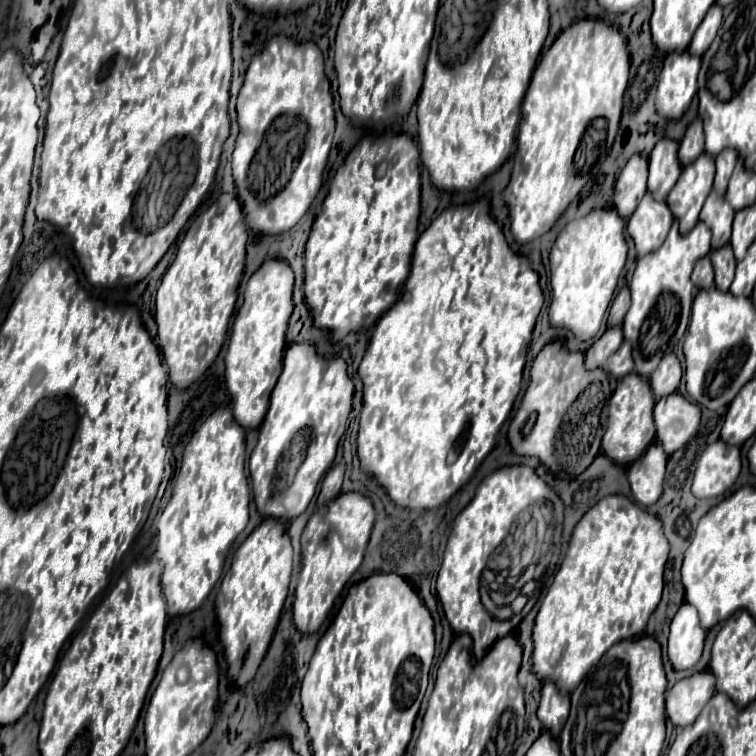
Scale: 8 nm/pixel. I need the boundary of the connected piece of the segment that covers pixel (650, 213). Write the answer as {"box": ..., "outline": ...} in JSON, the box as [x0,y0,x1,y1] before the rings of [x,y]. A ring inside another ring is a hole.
{"box":[627,193,673,257],"outline":[[[645,193],[635,213],[627,221],[627,231],[635,241],[637,255],[643,257],[661,247],[671,223],[673,215],[669,207],[663,201],[655,201],[651,193]]]}

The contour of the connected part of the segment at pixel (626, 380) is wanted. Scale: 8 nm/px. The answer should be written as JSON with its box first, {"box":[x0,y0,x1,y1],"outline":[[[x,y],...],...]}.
{"box":[601,373,655,465],"outline":[[[631,373],[631,377],[623,377],[623,381],[617,383],[617,387],[609,399],[609,423],[607,423],[603,441],[601,441],[605,455],[609,455],[615,463],[629,465],[631,461],[641,457],[643,451],[655,441],[653,405],[655,405],[655,397],[653,397],[651,385],[645,377]]]}

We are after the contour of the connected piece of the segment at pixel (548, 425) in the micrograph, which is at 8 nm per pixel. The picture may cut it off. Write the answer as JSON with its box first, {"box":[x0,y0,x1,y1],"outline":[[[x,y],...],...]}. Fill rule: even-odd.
{"box":[509,339,609,471],"outline":[[[555,339],[549,341],[539,355],[533,361],[531,367],[531,383],[521,399],[521,405],[515,413],[515,417],[509,423],[509,443],[517,455],[531,455],[537,457],[541,463],[545,463],[551,471],[557,469],[555,457],[553,457],[553,439],[559,429],[559,423],[567,411],[567,407],[577,399],[577,395],[593,381],[603,381],[605,385],[609,383],[609,377],[605,375],[603,369],[587,371],[583,363],[583,353],[579,351],[567,351],[565,345]]]}

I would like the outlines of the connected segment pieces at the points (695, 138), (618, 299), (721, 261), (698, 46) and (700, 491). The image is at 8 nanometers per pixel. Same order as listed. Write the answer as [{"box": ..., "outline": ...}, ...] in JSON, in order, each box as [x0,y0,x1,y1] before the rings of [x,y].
[{"box":[679,117,705,165],"outline":[[[695,117],[691,121],[691,125],[687,127],[681,143],[679,143],[679,161],[683,165],[691,163],[697,155],[701,155],[705,151],[705,137],[703,137],[703,127],[701,127],[701,119]]]},{"box":[607,285,631,325],"outline":[[[623,285],[623,287],[619,289],[619,293],[615,295],[613,303],[611,303],[607,323],[609,323],[609,325],[621,325],[621,323],[623,323],[623,317],[625,317],[625,313],[627,313],[627,309],[629,309],[629,303],[631,303],[629,287]]]},{"box":[709,245,735,291],"outline":[[[723,245],[723,249],[711,249],[709,259],[713,263],[715,269],[715,285],[721,291],[727,291],[731,281],[733,281],[733,273],[735,273],[735,257],[733,257],[733,249],[731,245]]]},{"box":[689,1,721,55],"outline":[[[715,1],[715,5],[711,5],[711,9],[709,9],[707,15],[703,17],[699,29],[695,31],[693,41],[691,41],[691,45],[689,45],[689,51],[691,51],[693,55],[703,55],[703,53],[707,51],[707,47],[711,45],[711,41],[713,41],[717,29],[719,29],[719,25],[721,25],[721,7],[719,7],[719,3]]]},{"box":[691,441,741,497],"outline":[[[715,441],[695,461],[691,491],[695,497],[721,497],[737,479],[741,471],[739,449],[725,441]]]}]

